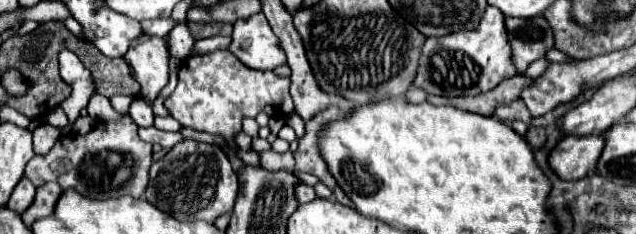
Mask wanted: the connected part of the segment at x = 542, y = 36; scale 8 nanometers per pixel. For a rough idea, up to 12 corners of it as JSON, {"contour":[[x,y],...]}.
{"contour":[[545,16],[507,18],[519,72],[555,48]]}

